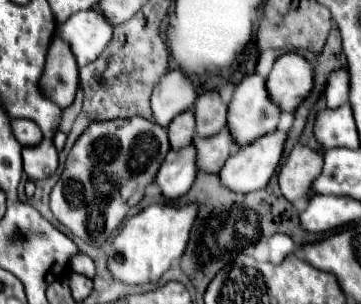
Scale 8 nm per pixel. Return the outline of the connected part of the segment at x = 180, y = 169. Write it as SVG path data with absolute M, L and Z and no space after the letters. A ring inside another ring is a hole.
M193 145L185 147L185 151L169 151L165 163L161 165L155 183L161 189L165 199L179 199L189 191L197 177L195 169L195 151Z

